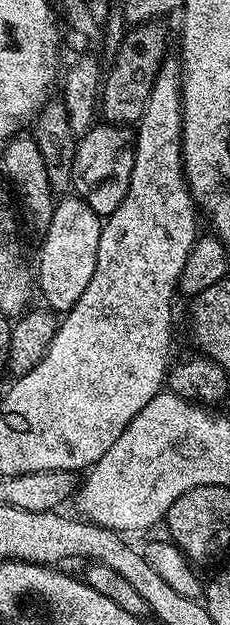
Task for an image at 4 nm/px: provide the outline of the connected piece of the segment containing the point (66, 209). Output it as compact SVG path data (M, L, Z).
M75 194L65 195L55 201L52 217L46 228L43 229L44 241L40 244L40 261L34 264L34 280L38 285L38 292L44 295L44 300L49 309L57 314L69 312L82 298L82 290L90 286L90 278L94 275L94 262L98 258L98 238L102 227L101 217L86 206L86 202Z

